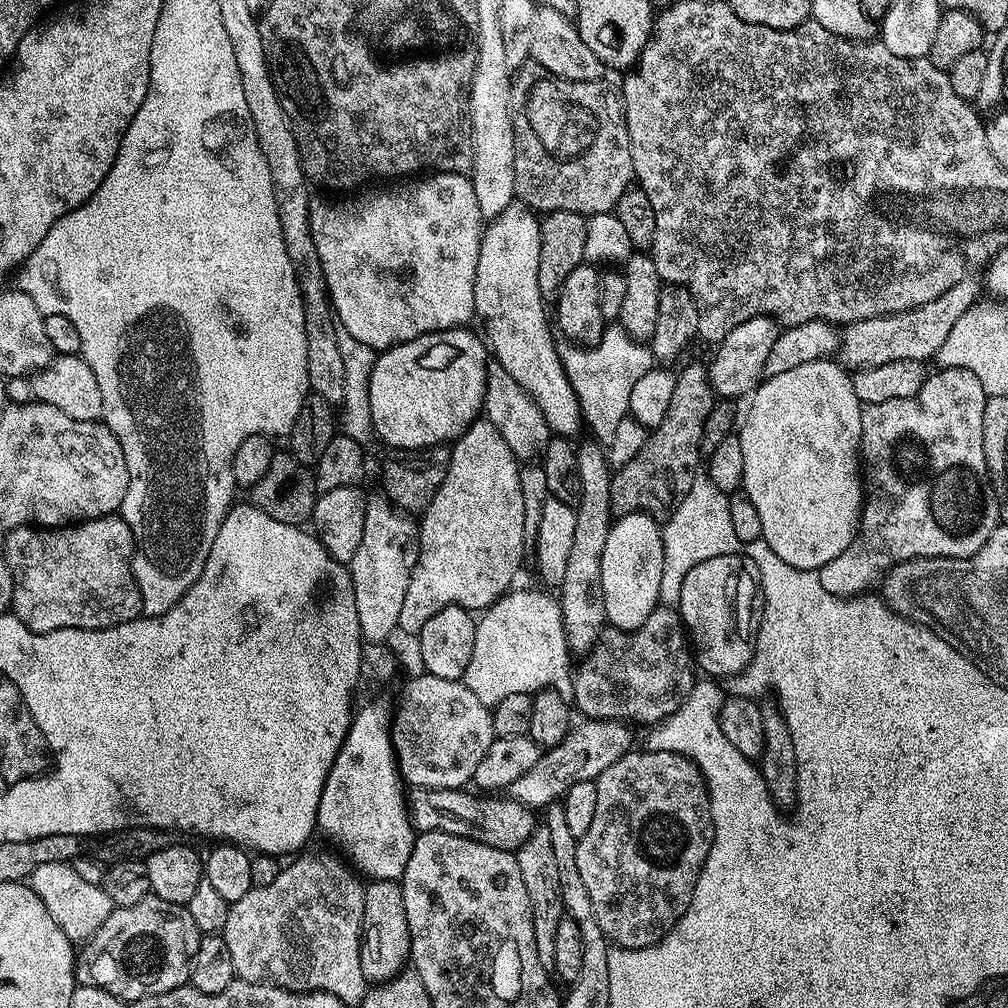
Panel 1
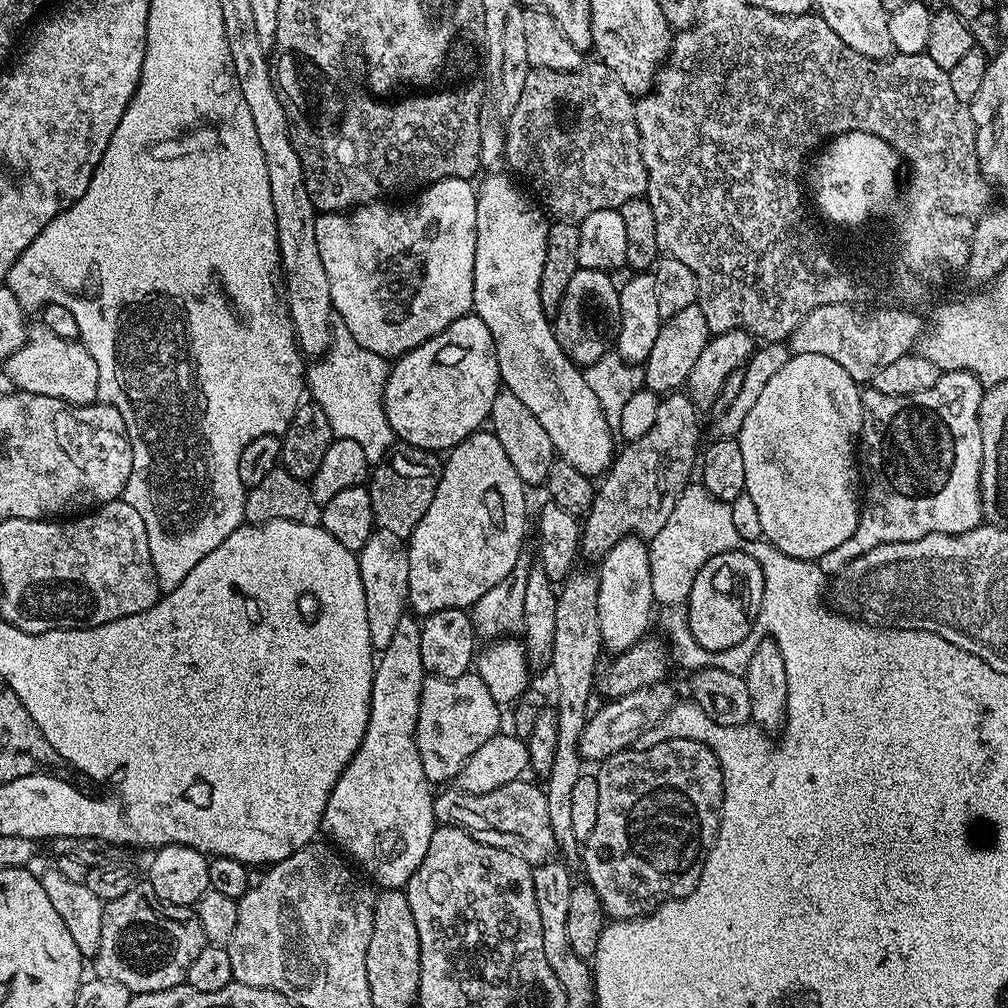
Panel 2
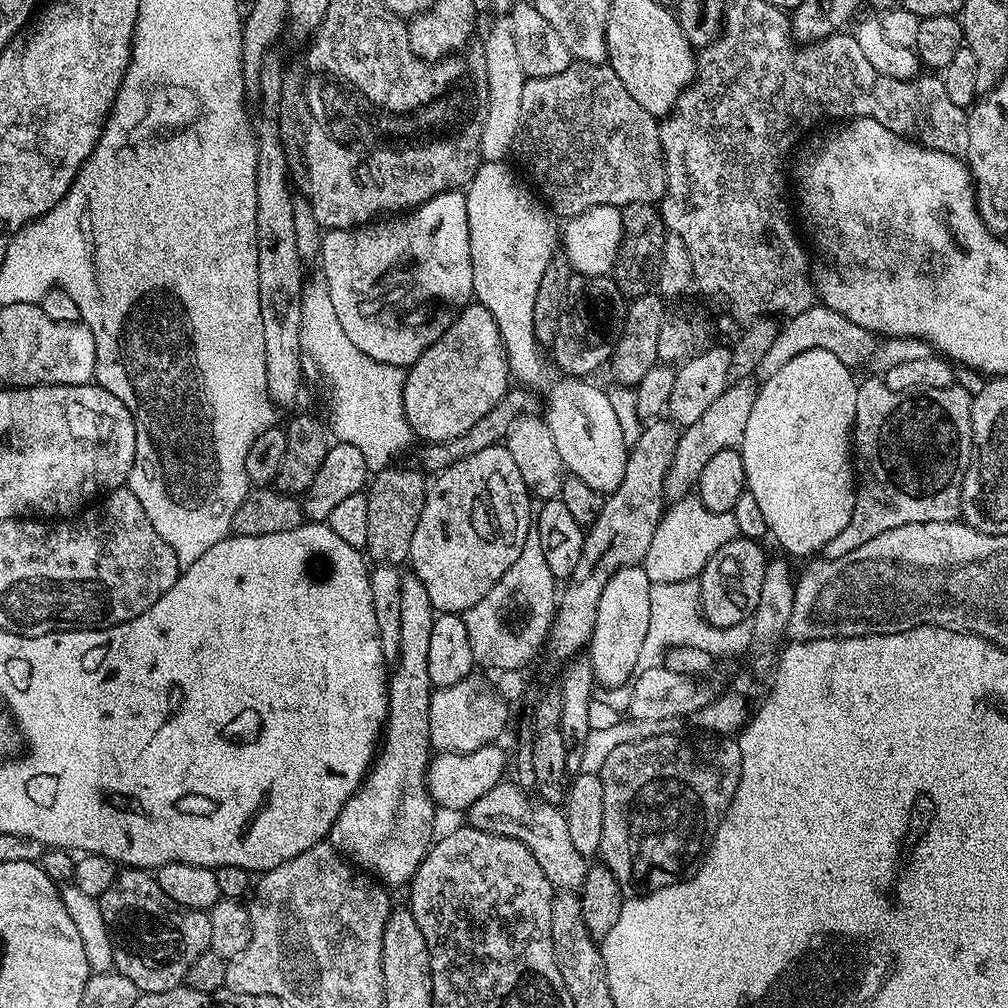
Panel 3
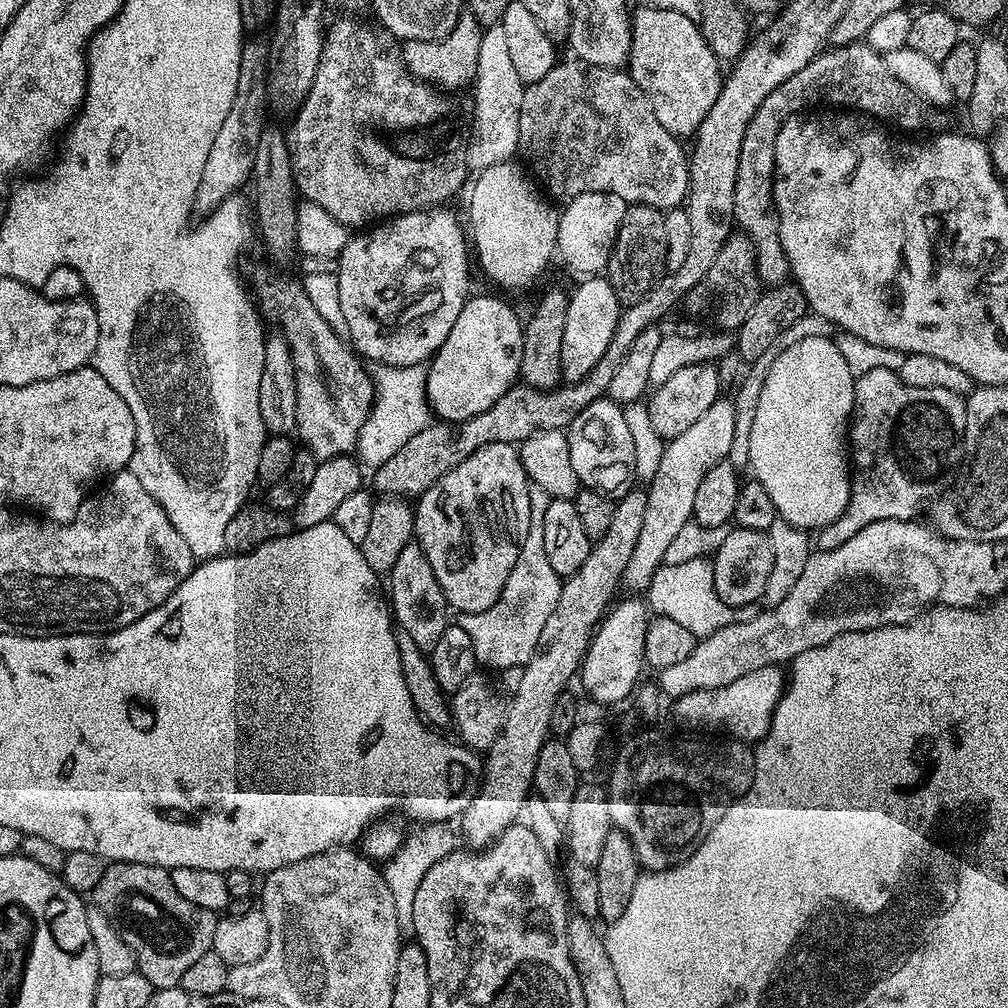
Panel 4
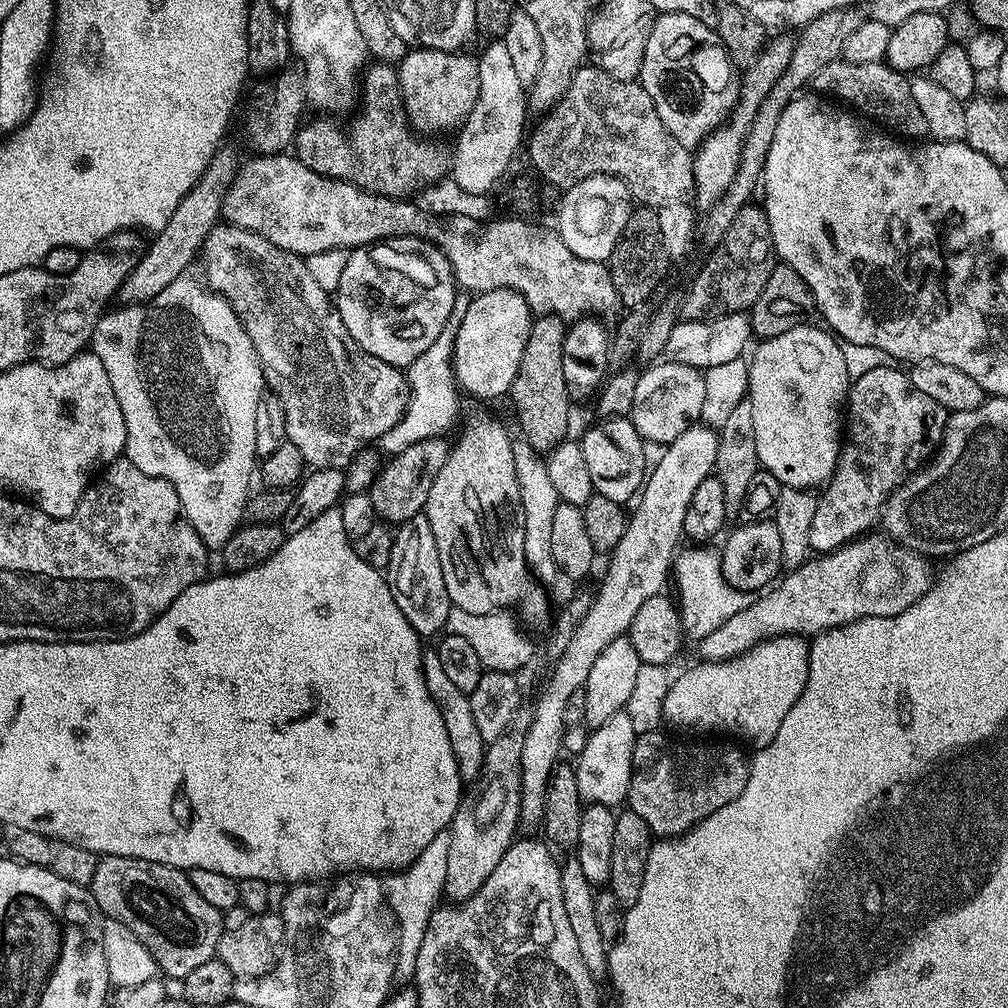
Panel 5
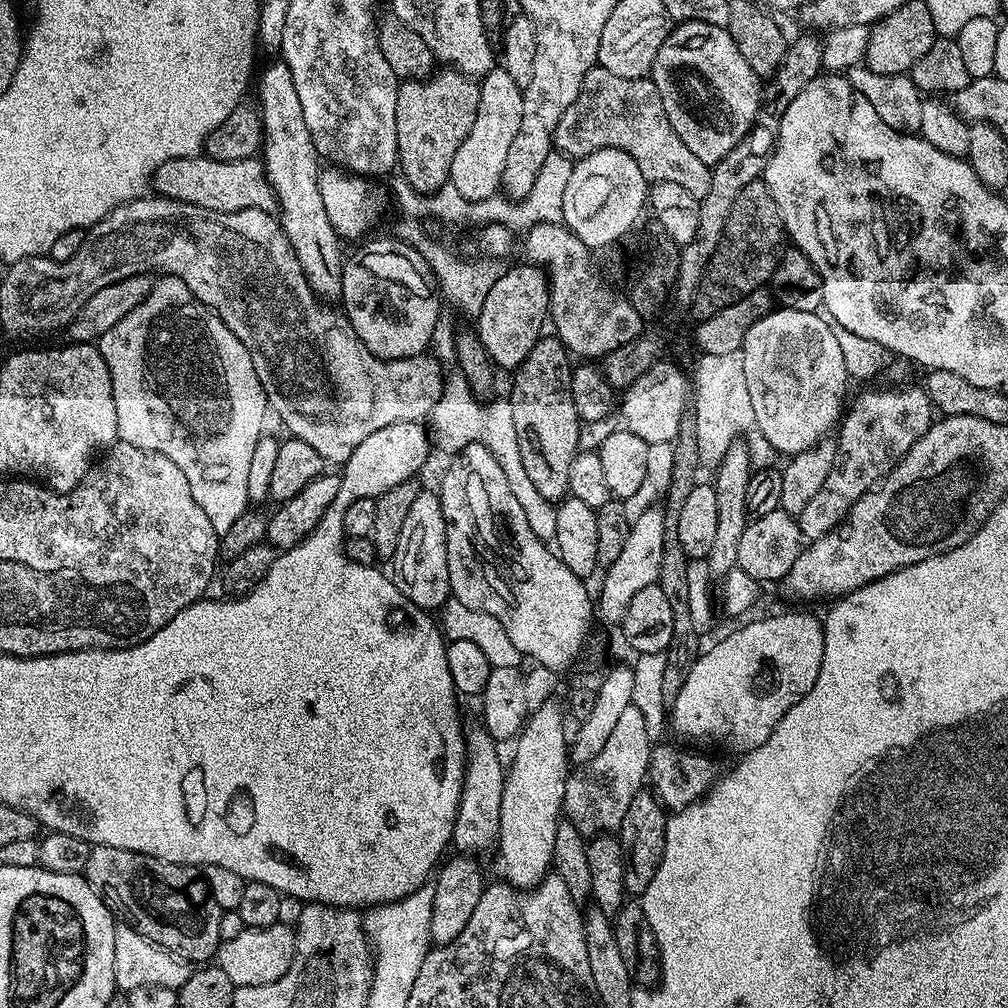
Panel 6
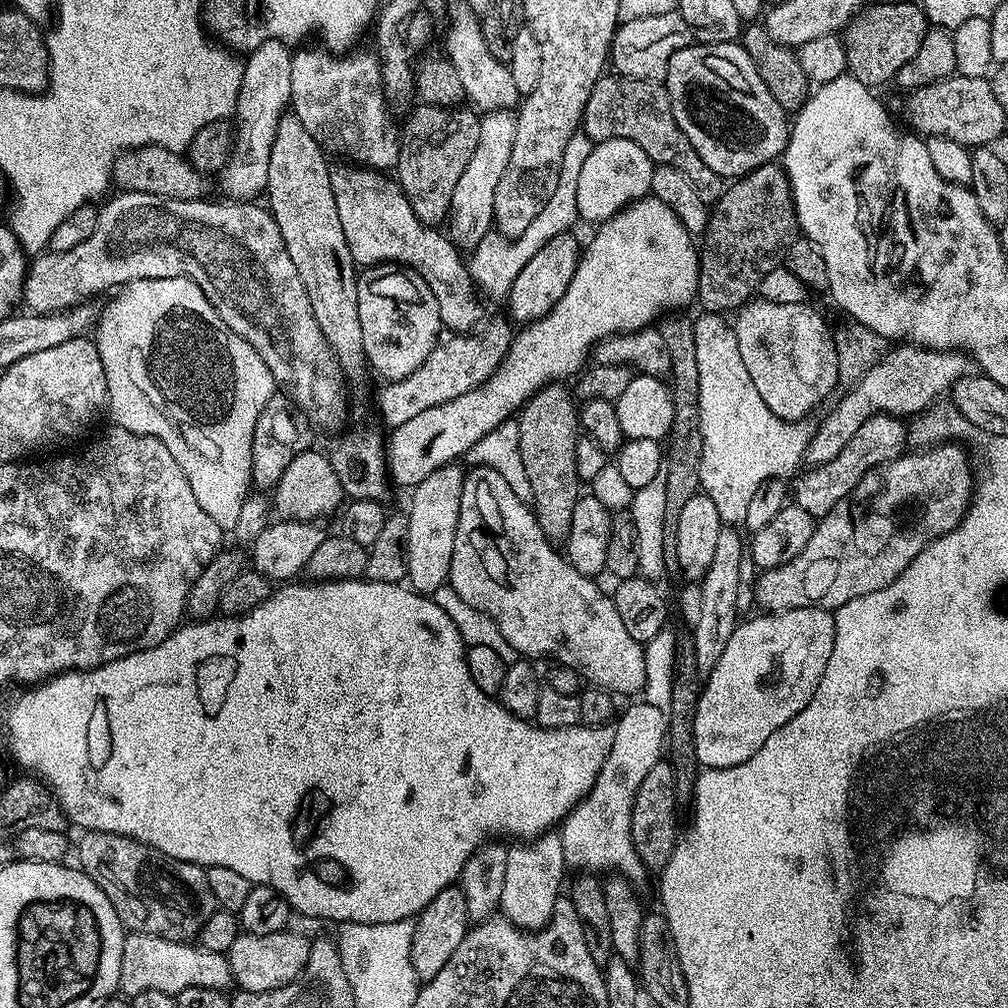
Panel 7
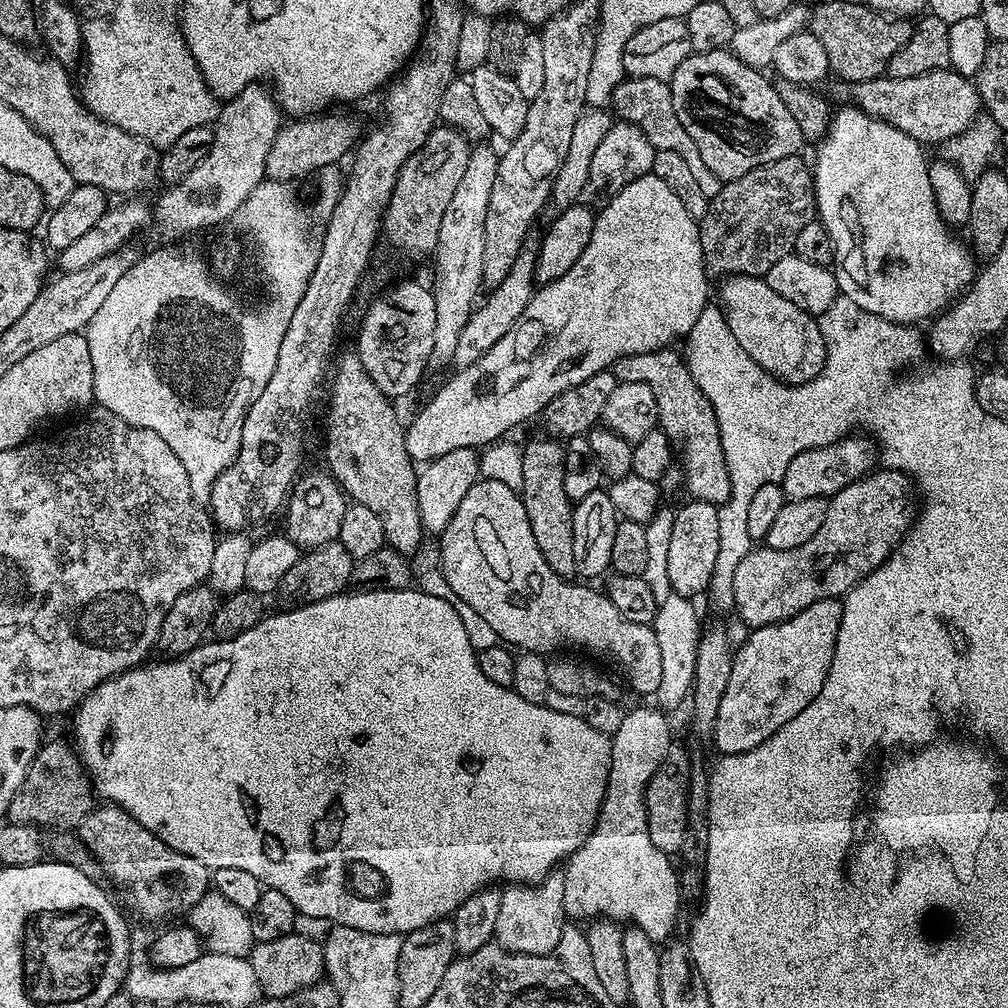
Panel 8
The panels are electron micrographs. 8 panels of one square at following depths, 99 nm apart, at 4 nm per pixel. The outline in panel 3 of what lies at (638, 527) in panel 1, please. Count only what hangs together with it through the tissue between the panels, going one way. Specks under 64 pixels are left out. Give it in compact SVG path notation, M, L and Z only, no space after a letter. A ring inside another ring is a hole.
M643 566L620 568L602 598L598 598L598 614L594 622L594 634L589 642L586 655L592 669L604 688L618 688L627 685L635 677L638 654L645 639L649 636L650 590L653 582L647 577Z

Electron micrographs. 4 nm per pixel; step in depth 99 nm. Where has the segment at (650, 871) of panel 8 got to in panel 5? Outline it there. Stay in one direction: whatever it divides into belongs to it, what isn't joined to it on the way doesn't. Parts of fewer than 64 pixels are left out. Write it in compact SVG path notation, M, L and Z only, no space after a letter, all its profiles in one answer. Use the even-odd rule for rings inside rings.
M626 711L610 714L602 726L589 731L586 746L574 760L578 794L585 805L601 804L615 809L616 804L623 805L627 801L636 737L633 723Z

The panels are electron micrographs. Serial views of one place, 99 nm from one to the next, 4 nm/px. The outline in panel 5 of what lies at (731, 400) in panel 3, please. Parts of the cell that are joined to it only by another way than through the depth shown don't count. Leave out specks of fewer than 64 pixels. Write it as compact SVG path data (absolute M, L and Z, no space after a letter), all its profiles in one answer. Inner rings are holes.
M703 422L692 424L690 430L685 430L681 436L674 438L674 442L667 444L657 469L646 476L644 487L635 501L636 509L631 509L628 517L626 534L622 534L622 542L618 542L618 546L610 553L609 560L612 561L608 564L608 573L600 584L600 590L596 597L591 597L586 614L570 636L566 650L555 659L552 677L541 692L532 721L524 732L520 759L520 815L525 821L539 821L544 815L544 795L548 781L552 778L552 769L562 756L562 741L566 731L562 714L570 694L581 691L593 679L590 669L598 654L602 654L602 650L606 650L614 638L627 633L638 609L649 598L665 591L664 583L669 583L673 559L678 552L676 543L684 536L690 498L694 498L698 482L713 475L719 442L715 427Z

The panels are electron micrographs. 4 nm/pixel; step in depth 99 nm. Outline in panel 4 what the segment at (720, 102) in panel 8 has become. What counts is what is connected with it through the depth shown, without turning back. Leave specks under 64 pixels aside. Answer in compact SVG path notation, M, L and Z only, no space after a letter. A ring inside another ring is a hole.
M637 7L631 13L632 49L627 71L646 94L658 122L677 138L691 137L710 114L720 93L721 61L700 33L699 23L674 10Z

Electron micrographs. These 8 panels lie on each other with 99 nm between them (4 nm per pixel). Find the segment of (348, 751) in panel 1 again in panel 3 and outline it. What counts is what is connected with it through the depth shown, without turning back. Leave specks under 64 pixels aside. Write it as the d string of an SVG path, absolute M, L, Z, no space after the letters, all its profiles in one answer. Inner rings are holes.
M415 574L402 575L402 627L400 629L400 656L394 661L394 667L391 669L388 677L388 718L384 722L384 731L382 733L382 747L377 751L372 766L368 770L367 776L364 778L363 784L349 800L342 806L342 810L338 814L338 818L334 822L334 826L328 831L326 840L331 844L345 860L351 862L357 869L363 870L367 875L375 878L379 883L385 886L393 886L392 884L407 885L412 877L416 875L418 866L424 861L424 856L428 853L430 845L433 843L432 823L436 820L437 805L434 803L432 795L428 792L426 777L428 774L428 765L430 763L430 753L433 751L432 739L430 738L430 702L432 701L432 693L434 691L430 682L430 670L426 670L426 657L430 650L430 630L432 624L436 620L438 613L430 602L430 596L426 594L426 586L422 586L422 582Z

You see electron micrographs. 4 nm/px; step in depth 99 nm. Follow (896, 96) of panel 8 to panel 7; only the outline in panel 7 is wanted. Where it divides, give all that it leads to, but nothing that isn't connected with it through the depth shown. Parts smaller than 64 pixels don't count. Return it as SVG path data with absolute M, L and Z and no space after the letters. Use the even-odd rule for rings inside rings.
M954 75L942 82L932 82L930 86L911 89L907 96L908 101L904 104L904 116L909 124L907 127L921 137L941 136L965 146L992 146L1004 132L1006 118L1002 114L1002 105L992 89L991 79Z

